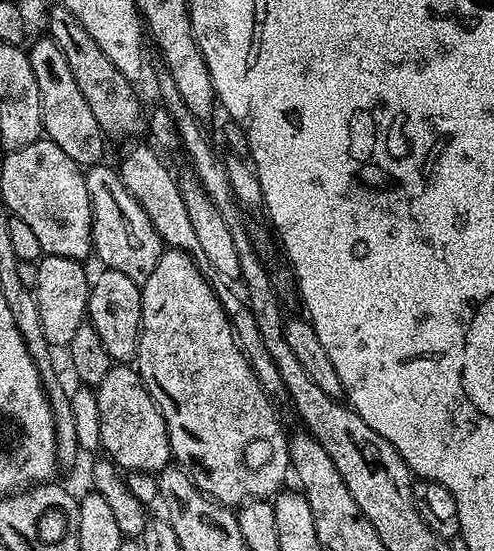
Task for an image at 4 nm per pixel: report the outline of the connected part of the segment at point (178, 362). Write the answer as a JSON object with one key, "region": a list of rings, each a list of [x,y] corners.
{"region":[[[166,249],[161,255],[159,264],[155,264],[155,272],[151,272],[151,276],[147,276],[147,280],[141,286],[141,335],[137,345],[135,369],[140,374],[141,379],[145,381],[145,385],[149,387],[153,397],[157,399],[158,406],[161,407],[161,415],[167,424],[167,432],[169,433],[171,454],[176,465],[188,473],[190,480],[202,493],[224,506],[240,508],[246,502],[272,499],[286,485],[286,483],[284,484],[285,477],[290,477],[291,474],[289,438],[281,431],[281,422],[277,419],[276,412],[273,411],[274,403],[263,392],[256,374],[249,367],[249,361],[245,359],[245,353],[241,351],[235,340],[231,324],[213,291],[212,281],[208,277],[205,279],[201,275],[202,267],[200,265],[197,267],[193,262],[196,262],[194,255],[186,254],[184,250]]]}

